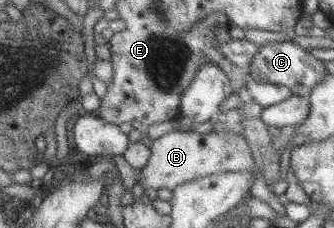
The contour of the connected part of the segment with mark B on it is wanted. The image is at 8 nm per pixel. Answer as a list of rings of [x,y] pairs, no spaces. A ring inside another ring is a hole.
[[[173,129],[163,134],[162,136],[152,140],[151,147],[150,147],[150,157],[148,159],[148,163],[145,167],[140,169],[141,170],[140,175],[136,175],[136,183],[139,183],[144,189],[147,187],[152,187],[152,189],[157,190],[157,189],[160,189],[161,187],[165,187],[166,189],[173,190],[176,186],[184,182],[192,181],[194,180],[194,178],[199,178],[202,176],[212,175],[212,174],[221,173],[221,172],[232,173],[232,172],[252,170],[254,169],[253,167],[254,161],[255,160],[251,157],[251,152],[249,147],[247,146],[245,139],[241,135],[239,136],[238,134],[234,134],[232,132],[226,132],[226,134],[212,134],[212,133],[198,134],[198,133],[194,133],[190,131],[185,132],[178,129]]]

